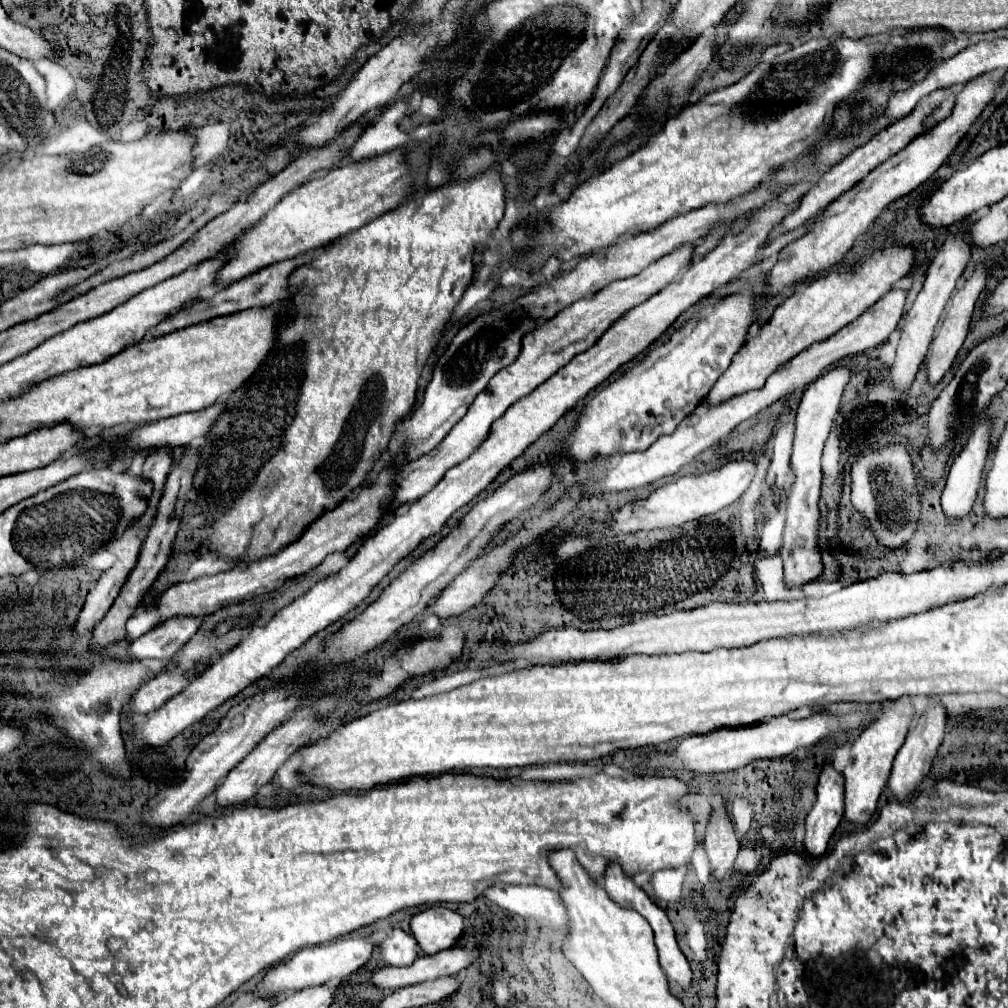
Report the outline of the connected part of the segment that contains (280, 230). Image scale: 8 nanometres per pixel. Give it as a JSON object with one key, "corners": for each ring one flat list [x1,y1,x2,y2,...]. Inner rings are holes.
{"corners":[[400,148,364,162,334,166,324,176,314,176,286,194,260,222,244,230,244,234,240,234,226,250,218,254,224,256,226,262,216,272,214,286,226,288,232,282,238,282,274,262,324,248,334,238,338,240,340,236,360,228,360,224,366,224,372,216,380,216,380,212,396,208,396,204,404,200,404,192,408,192,408,188,412,188,412,178,408,176,408,168,404,168]]}

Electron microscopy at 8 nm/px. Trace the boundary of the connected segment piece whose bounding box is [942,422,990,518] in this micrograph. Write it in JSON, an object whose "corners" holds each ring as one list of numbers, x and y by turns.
{"corners":[[988,422,976,424,968,444,950,466,946,488,942,492,942,510,948,518,962,518,972,510,978,488,982,484,982,470,990,448,988,432]]}

